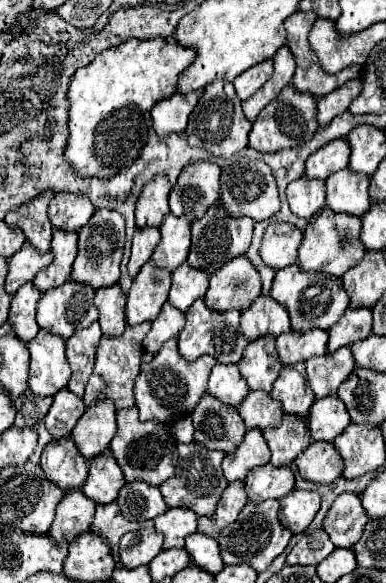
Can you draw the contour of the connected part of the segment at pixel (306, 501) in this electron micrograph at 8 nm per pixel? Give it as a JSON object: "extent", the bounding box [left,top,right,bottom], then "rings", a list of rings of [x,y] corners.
{"extent":[280,489,320,535],"rings":[[[292,489],[282,501],[280,501],[280,521],[284,527],[288,527],[294,535],[300,535],[306,531],[306,527],[312,523],[320,509],[320,493],[318,491],[300,491]]]}

